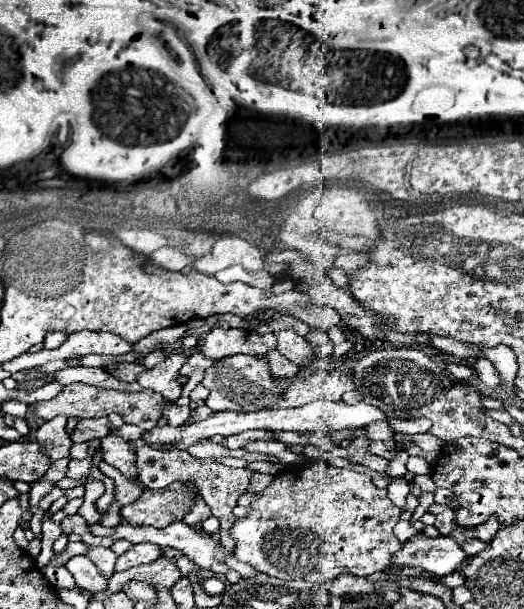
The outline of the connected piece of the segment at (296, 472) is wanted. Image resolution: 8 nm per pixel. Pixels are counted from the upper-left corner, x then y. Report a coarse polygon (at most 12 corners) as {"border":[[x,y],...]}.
{"border":[[294,464],[236,520],[282,580],[388,568],[402,510],[369,474]]}

